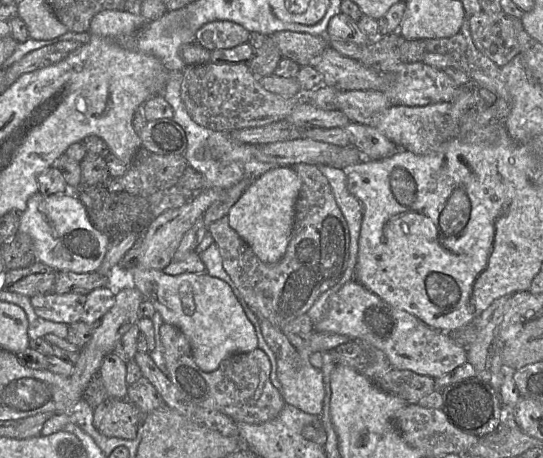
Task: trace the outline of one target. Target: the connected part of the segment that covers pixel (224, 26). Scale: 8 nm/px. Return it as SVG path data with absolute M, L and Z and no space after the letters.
M218 20L201 27L196 33L196 41L204 48L214 51L248 43L250 35L250 31L238 23Z

